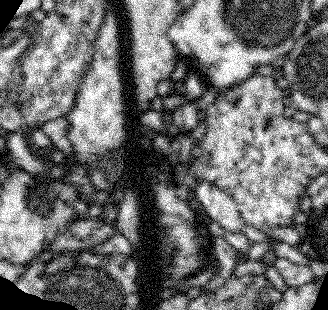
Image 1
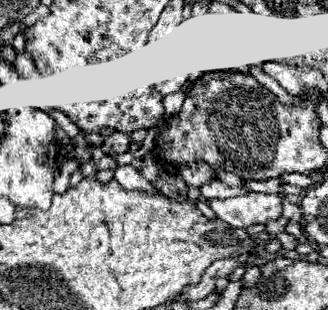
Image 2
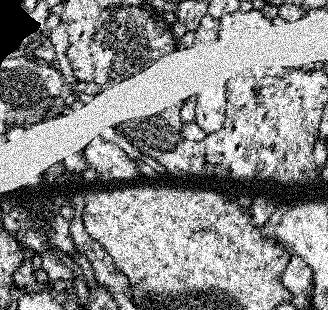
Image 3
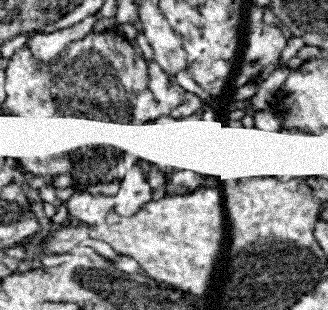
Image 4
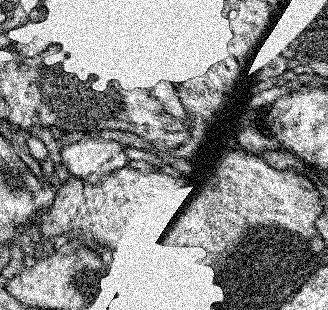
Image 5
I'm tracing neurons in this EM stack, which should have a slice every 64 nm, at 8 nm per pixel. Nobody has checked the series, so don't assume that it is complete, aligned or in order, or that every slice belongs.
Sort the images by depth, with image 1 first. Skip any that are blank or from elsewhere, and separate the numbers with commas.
1, 2, 3, 4, 5

